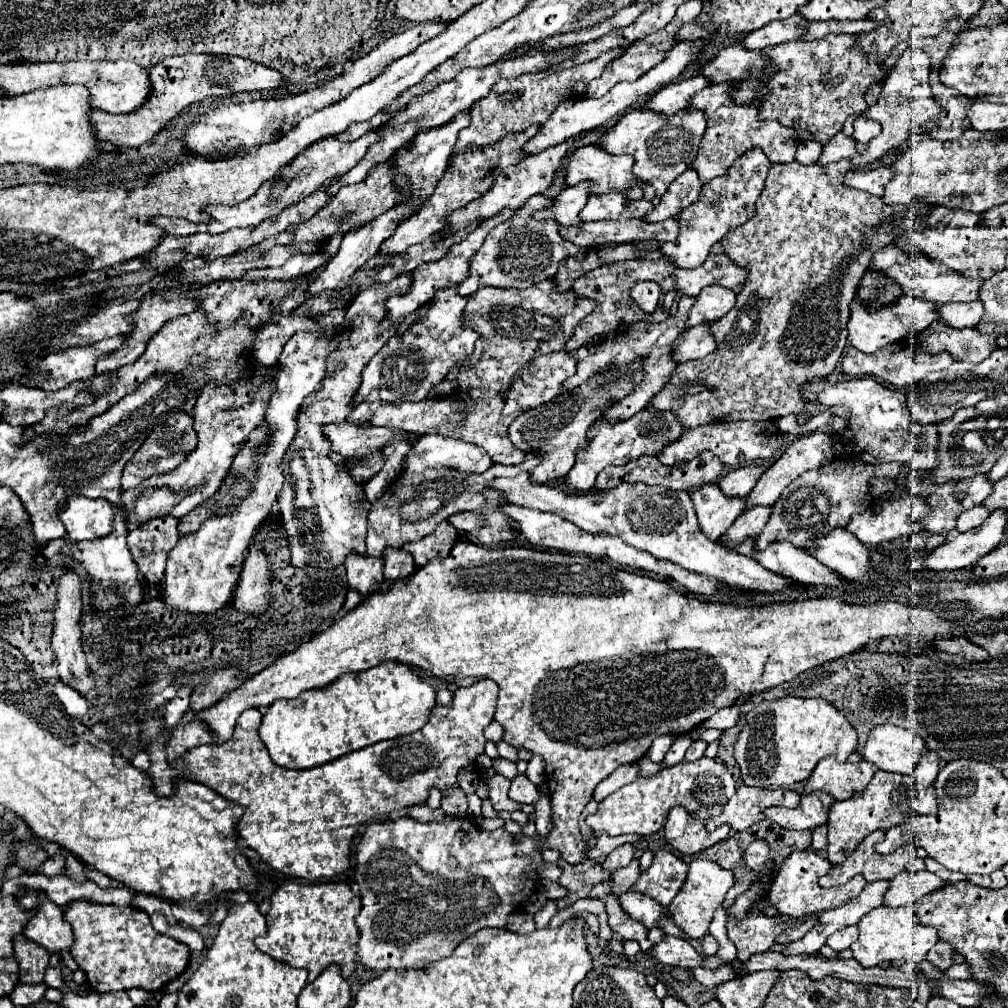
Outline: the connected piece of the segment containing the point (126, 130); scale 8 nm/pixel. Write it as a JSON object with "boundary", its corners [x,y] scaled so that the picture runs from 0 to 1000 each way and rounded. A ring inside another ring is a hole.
{"boundary":[[[182,54],[160,60],[154,67],[150,67],[148,77],[152,81],[152,97],[140,105],[140,109],[132,113],[110,113],[102,109],[94,109],[90,113],[90,121],[94,125],[94,133],[98,139],[110,141],[114,145],[138,147],[148,143],[172,117],[176,117],[186,105],[199,101],[209,95],[223,95],[231,91],[243,89],[271,89],[281,83],[281,73],[261,63],[235,58],[235,56],[213,56],[213,54]]]}

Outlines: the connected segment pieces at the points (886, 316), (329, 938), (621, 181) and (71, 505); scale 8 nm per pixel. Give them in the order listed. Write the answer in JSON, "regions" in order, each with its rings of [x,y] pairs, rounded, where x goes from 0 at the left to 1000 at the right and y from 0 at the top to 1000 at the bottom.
{"regions":[[[[896,294],[890,304],[884,304],[882,308],[854,308],[850,300],[844,302],[844,315],[840,321],[842,327],[842,339],[846,345],[854,349],[870,349],[880,341],[886,341],[902,331],[902,327],[918,327],[922,321],[926,321],[932,315],[930,302],[918,300],[906,294]]],[[[285,875],[271,885],[269,901],[265,905],[265,929],[255,931],[253,937],[259,944],[277,954],[303,960],[307,964],[307,974],[311,974],[326,956],[334,956],[340,962],[340,968],[346,970],[352,962],[356,933],[356,923],[352,919],[354,905],[358,905],[358,889],[342,875]]],[[[578,145],[572,147],[563,161],[561,183],[568,185],[576,179],[586,179],[588,192],[618,190],[628,185],[626,165],[628,157],[624,155],[604,153],[596,145]]],[[[68,494],[61,506],[61,518],[66,522],[66,536],[94,536],[110,528],[116,508],[124,508],[122,502],[110,500],[104,494]]]]}

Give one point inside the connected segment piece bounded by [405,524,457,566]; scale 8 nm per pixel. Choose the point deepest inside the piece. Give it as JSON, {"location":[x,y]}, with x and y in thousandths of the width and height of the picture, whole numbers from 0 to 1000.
{"location":[437,538]}

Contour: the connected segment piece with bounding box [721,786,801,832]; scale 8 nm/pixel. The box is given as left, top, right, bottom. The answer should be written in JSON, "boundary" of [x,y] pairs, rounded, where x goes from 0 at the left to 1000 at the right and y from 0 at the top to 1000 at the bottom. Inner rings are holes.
{"boundary":[[[733,780],[731,786],[721,794],[717,800],[715,815],[719,815],[735,825],[743,821],[747,815],[757,813],[757,802],[761,800],[779,800],[779,802],[791,802],[793,800],[793,788],[789,784],[781,782],[745,782],[745,780]]]}

